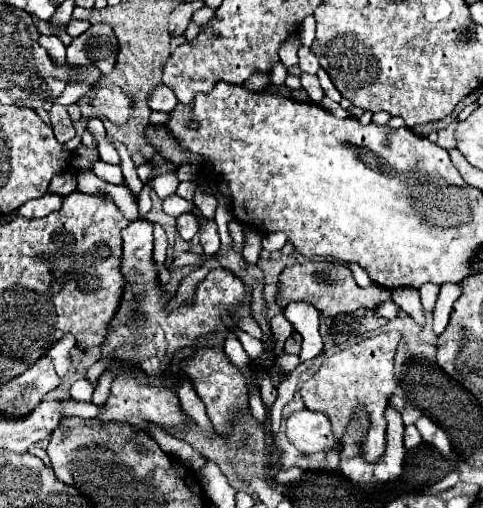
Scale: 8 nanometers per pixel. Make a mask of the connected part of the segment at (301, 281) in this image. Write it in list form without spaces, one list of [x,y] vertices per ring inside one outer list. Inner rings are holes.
[[[307,261],[285,267],[279,275],[277,305],[287,307],[293,301],[305,301],[313,305],[321,315],[335,317],[339,313],[351,313],[359,307],[377,309],[381,303],[392,301],[392,291],[377,284],[361,289],[353,279],[351,269],[345,265],[335,265],[331,261]]]

